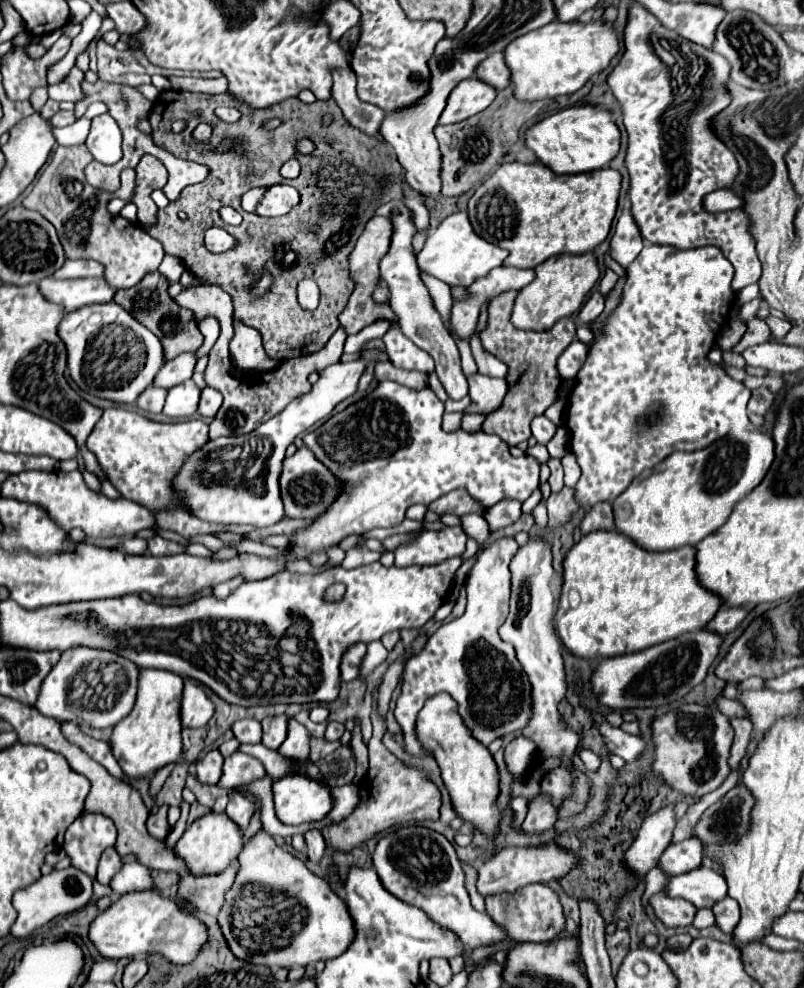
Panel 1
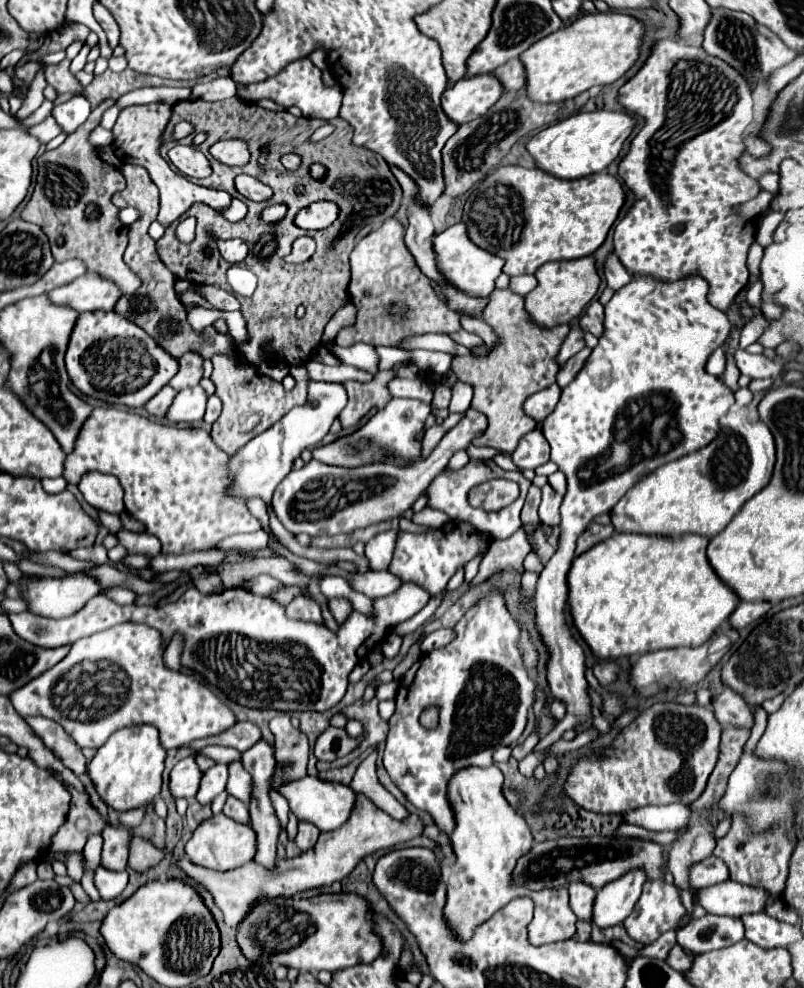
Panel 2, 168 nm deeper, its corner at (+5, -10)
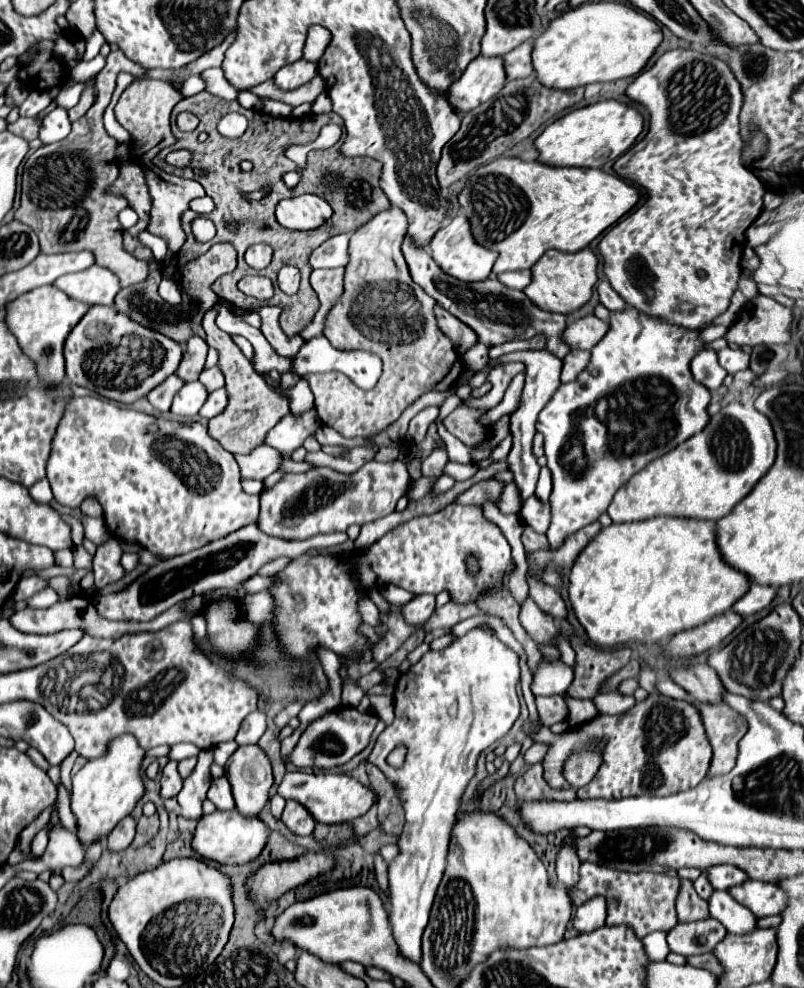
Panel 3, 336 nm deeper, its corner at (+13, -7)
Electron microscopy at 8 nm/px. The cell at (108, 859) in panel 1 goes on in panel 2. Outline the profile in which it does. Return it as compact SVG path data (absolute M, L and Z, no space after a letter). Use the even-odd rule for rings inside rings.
M107 826L103 830L103 852L101 852L101 866L109 870L125 870L129 858L129 844L131 844L131 830Z

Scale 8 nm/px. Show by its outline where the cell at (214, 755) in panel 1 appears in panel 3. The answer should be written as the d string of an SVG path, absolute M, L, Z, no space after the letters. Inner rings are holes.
M169 761L161 773L161 797L177 797L183 787L183 777L177 771L177 761Z

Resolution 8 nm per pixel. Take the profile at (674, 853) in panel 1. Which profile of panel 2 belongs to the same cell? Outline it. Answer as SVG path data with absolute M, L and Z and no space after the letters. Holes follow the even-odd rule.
M709 856L707 860L691 866L689 870L689 878L691 878L691 886L693 888L709 888L721 882L729 880L729 868L727 864L723 864L723 860Z

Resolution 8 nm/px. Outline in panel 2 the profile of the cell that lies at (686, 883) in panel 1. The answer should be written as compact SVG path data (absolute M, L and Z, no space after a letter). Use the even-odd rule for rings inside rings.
M733 880L697 890L695 896L709 914L733 918L749 912L761 912L769 904L769 900L773 900L771 894L763 892L763 888L751 888Z

